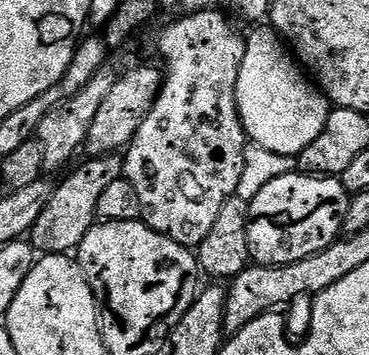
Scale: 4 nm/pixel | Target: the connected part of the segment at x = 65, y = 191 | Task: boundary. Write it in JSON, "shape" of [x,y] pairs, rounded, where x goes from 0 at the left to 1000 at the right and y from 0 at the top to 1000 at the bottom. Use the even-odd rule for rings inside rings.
{"shape":[[[331,439],[249,442],[230,454],[228,465],[206,462],[168,501],[173,510],[149,521],[144,561],[122,572],[111,617],[100,617],[84,642],[79,676],[108,715],[182,718],[211,704],[230,662],[241,662],[241,651],[263,631],[263,572],[276,544],[290,535],[295,515],[317,515],[317,504],[333,496]]]}

